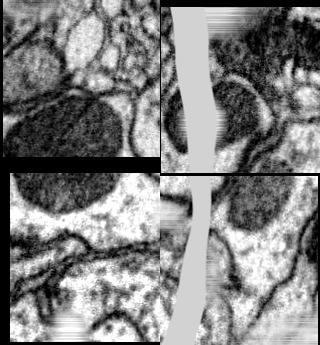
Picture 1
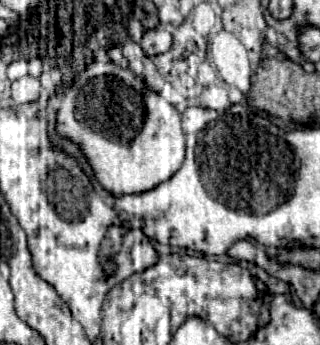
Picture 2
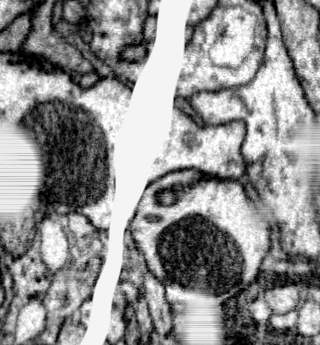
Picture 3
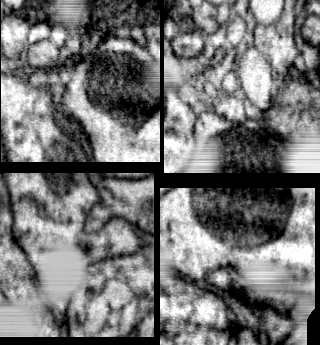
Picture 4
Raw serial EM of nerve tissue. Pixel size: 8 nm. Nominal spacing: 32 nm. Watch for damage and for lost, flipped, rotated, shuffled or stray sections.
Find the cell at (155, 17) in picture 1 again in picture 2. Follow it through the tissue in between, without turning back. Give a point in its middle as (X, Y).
(156, 42)

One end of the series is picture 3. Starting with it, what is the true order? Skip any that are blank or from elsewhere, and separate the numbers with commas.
3, 4, 2, 1

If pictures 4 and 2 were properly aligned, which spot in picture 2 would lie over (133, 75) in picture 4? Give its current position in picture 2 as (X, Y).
(117, 93)

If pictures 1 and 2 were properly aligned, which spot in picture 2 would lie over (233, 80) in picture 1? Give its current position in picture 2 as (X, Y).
(104, 73)

